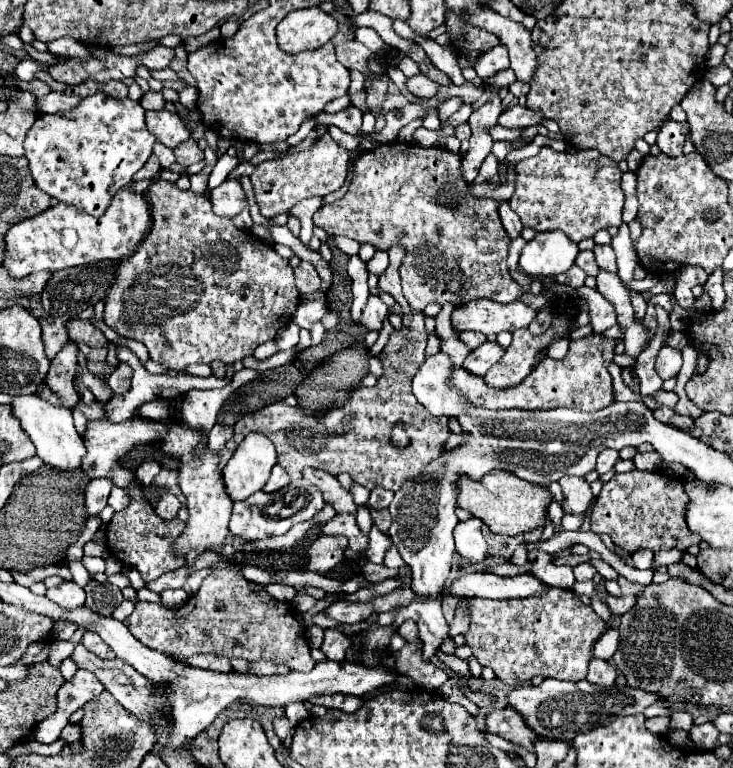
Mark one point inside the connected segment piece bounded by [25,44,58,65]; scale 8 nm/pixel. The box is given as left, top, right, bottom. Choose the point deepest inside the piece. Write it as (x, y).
(47, 57)

